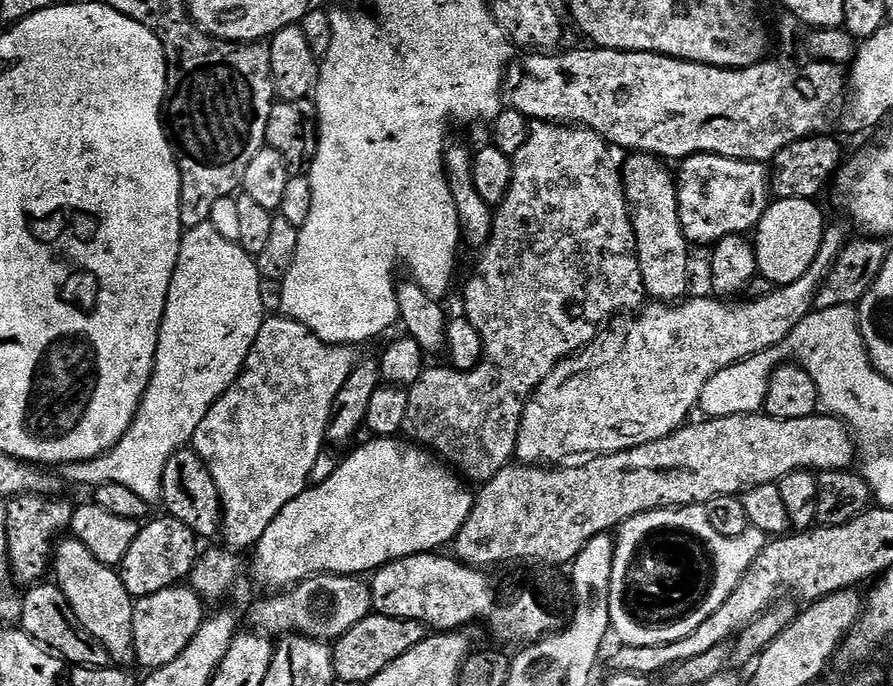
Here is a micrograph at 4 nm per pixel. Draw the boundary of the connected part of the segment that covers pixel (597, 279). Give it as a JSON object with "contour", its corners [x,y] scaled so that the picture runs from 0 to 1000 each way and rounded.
{"contour":[[[608,178],[595,182],[589,201],[589,213],[585,213],[585,219],[580,219],[580,224],[573,235],[571,277],[567,283],[567,289],[554,305],[551,316],[551,345],[536,369],[536,373],[539,372],[538,386],[534,388],[533,398],[525,405],[524,415],[520,420],[521,456],[518,455],[518,459],[524,471],[533,477],[538,491],[542,494],[542,525],[534,536],[525,542],[513,542],[505,534],[498,534],[498,536],[480,535],[471,545],[470,554],[464,557],[461,564],[457,567],[459,598],[455,598],[455,615],[452,617],[456,634],[462,643],[469,644],[474,652],[483,656],[489,666],[496,668],[516,695],[523,697],[525,701],[545,703],[551,700],[563,682],[574,675],[587,593],[591,590],[591,583],[595,582],[596,573],[604,566],[606,557],[624,534],[633,529],[637,522],[644,520],[641,519],[644,513],[652,512],[666,493],[667,483],[684,461],[690,461],[693,455],[703,455],[707,449],[709,452],[716,450],[722,442],[721,407],[717,392],[717,379],[711,369],[712,337],[708,332],[708,310],[703,284],[699,278],[697,245],[692,233],[690,239],[685,226],[688,222],[681,206],[660,187]]]}

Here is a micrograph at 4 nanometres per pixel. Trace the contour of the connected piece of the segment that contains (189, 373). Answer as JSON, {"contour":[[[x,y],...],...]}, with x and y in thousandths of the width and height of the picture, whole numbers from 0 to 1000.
{"contour":[[[235,324],[226,329],[217,329],[216,332],[209,334],[205,340],[202,353],[202,375],[197,383],[195,405],[190,411],[186,452],[179,471],[179,497],[177,499],[177,510],[175,512],[175,538],[170,542],[166,566],[161,570],[161,579],[157,587],[157,595],[152,601],[150,615],[146,621],[146,627],[141,630],[138,638],[122,659],[116,660],[115,665],[110,666],[108,671],[93,671],[91,676],[71,678],[71,692],[73,695],[76,692],[85,706],[95,706],[100,714],[113,711],[116,706],[142,708],[146,714],[150,714],[150,720],[156,720],[158,726],[163,726],[163,732],[168,738],[178,736],[184,727],[184,687],[186,685],[186,673],[190,673],[190,668],[195,660],[209,655],[214,649],[216,633],[222,627],[222,621],[226,621],[226,609],[231,609],[231,603],[237,596],[240,586],[244,586],[244,580],[249,580],[249,574],[253,574],[253,569],[258,569],[258,563],[268,551],[270,542],[273,541],[275,522],[280,516],[280,510],[289,493],[289,484],[293,481],[298,465],[298,453],[296,455],[296,426],[291,421],[291,414],[293,415],[293,404],[291,401],[291,392],[287,389],[284,375],[277,364],[270,362],[265,351],[254,350],[249,341],[244,341],[244,335]]]}

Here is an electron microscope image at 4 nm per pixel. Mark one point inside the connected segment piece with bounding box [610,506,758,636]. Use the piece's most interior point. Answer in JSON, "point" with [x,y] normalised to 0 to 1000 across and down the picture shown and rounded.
{"point":[822,810]}

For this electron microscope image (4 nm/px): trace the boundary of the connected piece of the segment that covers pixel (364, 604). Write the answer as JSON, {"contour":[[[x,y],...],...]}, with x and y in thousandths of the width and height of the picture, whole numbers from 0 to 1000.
{"contour":[[[348,840],[317,866],[305,866],[301,875],[289,876],[282,886],[282,910],[287,914],[283,917],[305,930],[335,924],[375,936],[418,891],[417,859],[405,847],[396,840]]]}

